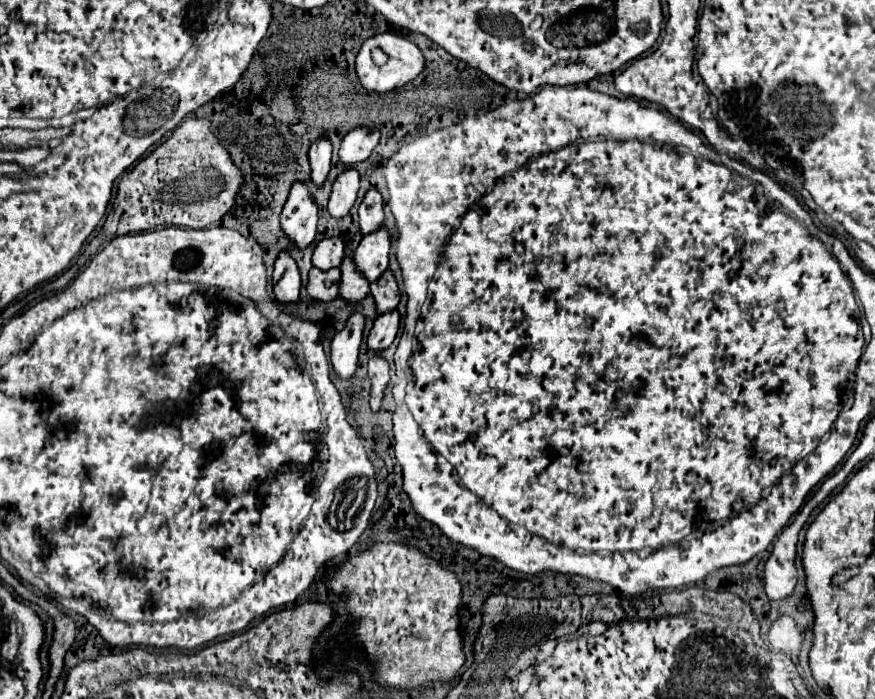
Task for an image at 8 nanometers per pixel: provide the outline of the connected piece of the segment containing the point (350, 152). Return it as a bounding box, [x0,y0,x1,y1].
[339,127,381,165]

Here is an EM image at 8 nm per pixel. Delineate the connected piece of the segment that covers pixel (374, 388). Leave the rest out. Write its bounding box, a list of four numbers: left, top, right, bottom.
[369,355,389,411]

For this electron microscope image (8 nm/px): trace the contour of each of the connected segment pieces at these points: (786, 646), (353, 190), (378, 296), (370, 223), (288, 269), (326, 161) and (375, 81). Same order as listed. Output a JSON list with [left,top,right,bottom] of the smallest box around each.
[[769,615,801,655],[329,169,359,219],[371,271,399,313],[359,189,383,235],[271,251,301,303],[311,137,331,185],[357,33,425,91]]

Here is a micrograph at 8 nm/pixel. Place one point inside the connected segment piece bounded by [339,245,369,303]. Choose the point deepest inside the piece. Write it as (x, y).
(354, 286)

